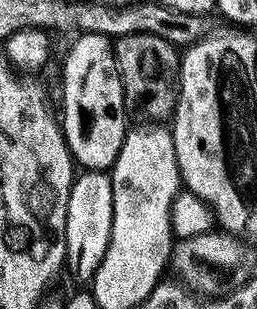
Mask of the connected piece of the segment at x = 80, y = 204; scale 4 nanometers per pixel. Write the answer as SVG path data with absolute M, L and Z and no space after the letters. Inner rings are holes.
M78 171L67 202L64 238L65 268L81 283L78 285L88 285L99 268L99 262L103 262L103 254L107 254L107 246L111 242L111 222L114 218L112 175L108 171Z

